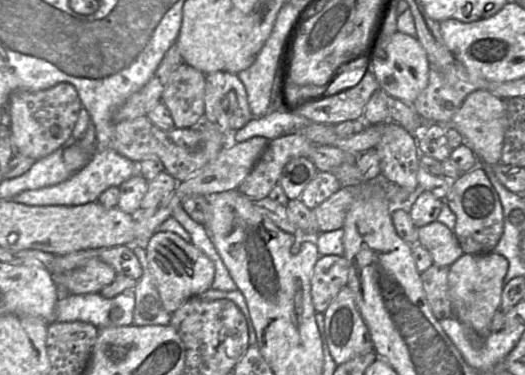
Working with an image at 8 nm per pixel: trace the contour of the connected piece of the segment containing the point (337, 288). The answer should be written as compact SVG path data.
M320 256L311 275L311 297L316 312L323 313L347 286L348 261L344 256Z

